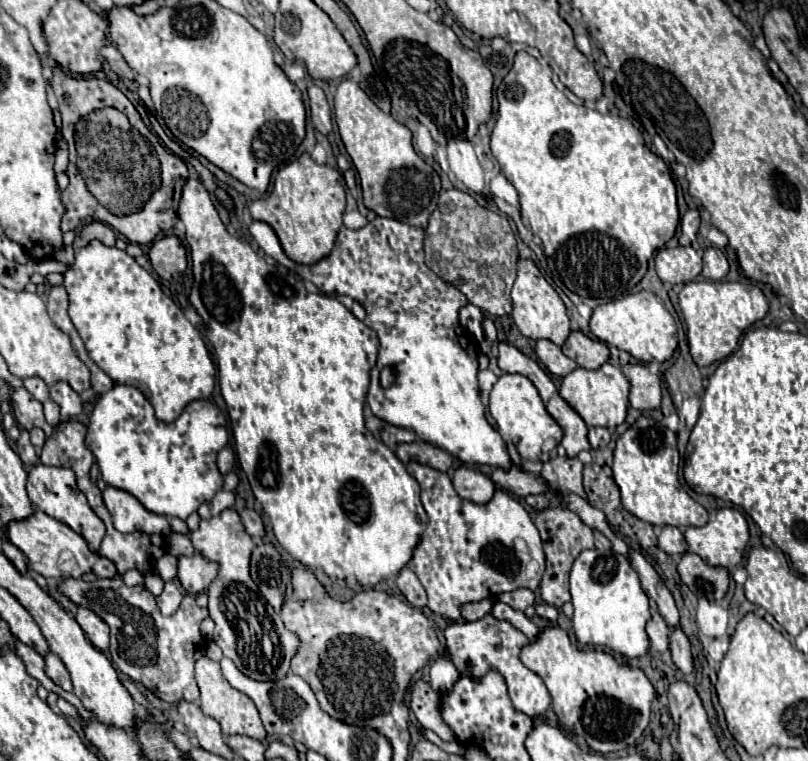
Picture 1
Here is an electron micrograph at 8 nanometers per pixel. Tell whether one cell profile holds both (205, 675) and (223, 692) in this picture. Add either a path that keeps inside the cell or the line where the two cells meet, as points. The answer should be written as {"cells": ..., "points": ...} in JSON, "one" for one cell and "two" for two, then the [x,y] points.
{"cells":"one","points":[[214,686]]}

